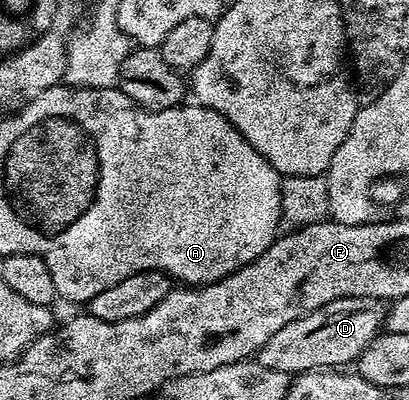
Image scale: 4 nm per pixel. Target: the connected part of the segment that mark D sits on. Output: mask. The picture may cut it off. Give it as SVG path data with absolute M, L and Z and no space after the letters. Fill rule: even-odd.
M343 297L337 301L326 303L326 307L318 307L318 311L307 313L305 317L299 317L278 335L274 335L256 352L254 360L267 369L277 369L289 375L299 375L313 371L332 371L337 367L348 367L351 363L359 362L360 357L366 351L366 347L372 343L375 337L379 337L385 328L388 319L388 305L378 297Z

